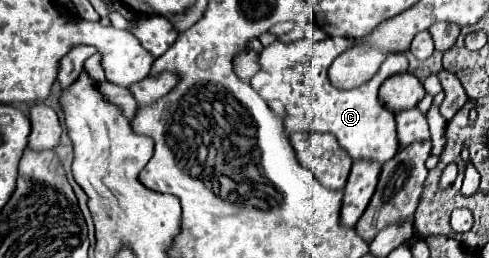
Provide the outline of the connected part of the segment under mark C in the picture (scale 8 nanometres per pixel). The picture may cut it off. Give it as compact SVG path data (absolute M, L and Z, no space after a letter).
M328 38L316 42L312 48L312 56L304 66L300 82L292 84L292 102L300 108L296 118L290 118L286 124L288 132L292 130L312 130L312 132L328 132L334 134L340 146L352 156L352 160L390 160L398 150L400 142L396 136L396 122L394 114L378 102L378 88L380 84L390 78L392 74L402 74L408 70L408 60L404 54L388 54L382 62L376 76L352 90L334 88L328 80L328 66L334 62L336 56L358 44L356 38Z

